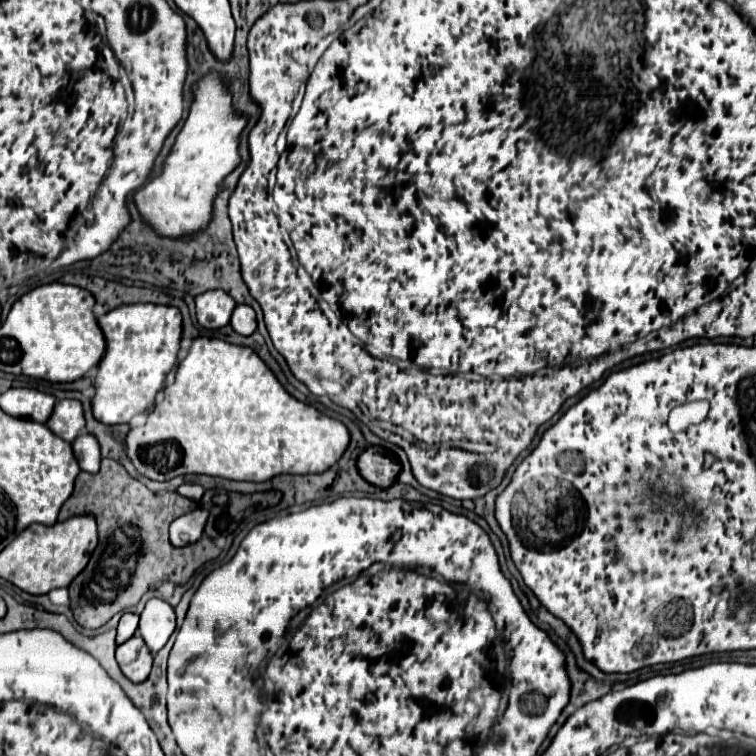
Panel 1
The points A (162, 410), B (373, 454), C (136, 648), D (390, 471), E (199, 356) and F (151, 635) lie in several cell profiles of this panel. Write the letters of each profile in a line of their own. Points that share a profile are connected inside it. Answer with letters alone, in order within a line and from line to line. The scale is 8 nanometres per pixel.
A E
B D
C
F

